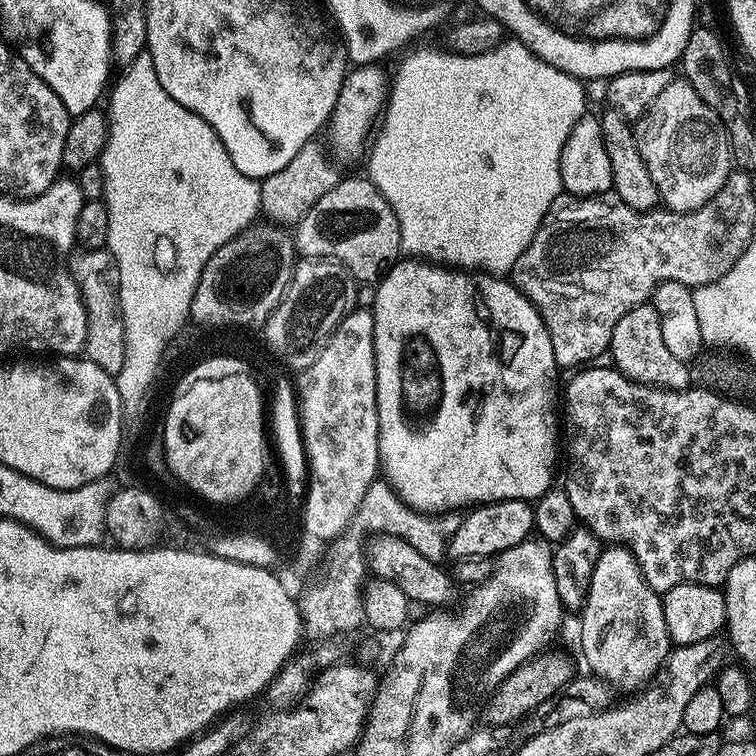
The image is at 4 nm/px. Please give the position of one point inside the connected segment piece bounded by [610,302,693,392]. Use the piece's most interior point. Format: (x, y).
(638, 351)

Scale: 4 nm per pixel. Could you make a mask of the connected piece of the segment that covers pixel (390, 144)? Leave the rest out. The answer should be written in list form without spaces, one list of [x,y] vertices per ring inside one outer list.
[[[515,38],[501,40],[486,54],[457,56],[455,52],[445,50],[445,52],[416,52],[413,56],[406,57],[396,72],[396,80],[394,76],[391,81],[386,107],[366,156],[367,179],[371,180],[373,186],[383,194],[386,202],[390,202],[398,218],[401,253],[425,262],[451,266],[457,270],[475,270],[489,274],[511,273],[514,262],[518,262],[522,250],[530,246],[538,226],[542,226],[542,218],[546,218],[552,203],[562,195],[560,155],[574,122],[578,122],[578,118],[586,114],[584,88],[585,85],[576,77],[542,62],[542,58],[538,58],[521,40]]]

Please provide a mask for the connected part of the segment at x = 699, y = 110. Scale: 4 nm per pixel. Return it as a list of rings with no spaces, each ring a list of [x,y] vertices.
[[[674,78],[658,98],[644,112],[641,120],[635,121],[634,131],[638,154],[642,154],[642,162],[646,162],[646,170],[650,170],[650,178],[654,178],[654,186],[658,186],[663,207],[669,212],[693,212],[698,210],[720,187],[728,181],[733,171],[732,147],[728,145],[728,135],[714,110],[698,98],[694,86],[690,86],[683,78]]]

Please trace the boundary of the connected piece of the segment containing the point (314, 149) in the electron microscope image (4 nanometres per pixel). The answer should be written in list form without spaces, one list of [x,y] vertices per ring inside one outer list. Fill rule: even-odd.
[[[313,142],[302,146],[302,150],[298,150],[298,154],[294,154],[294,158],[290,158],[290,162],[278,170],[278,174],[270,174],[260,181],[260,211],[271,223],[295,226],[306,214],[306,210],[310,210],[310,206],[314,206],[314,202],[318,202],[326,190],[336,185],[337,165],[318,144]]]

